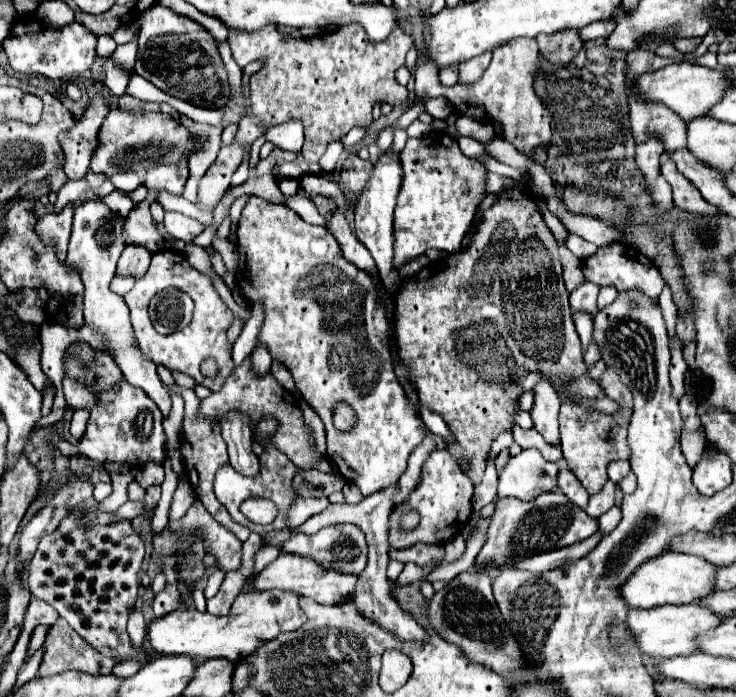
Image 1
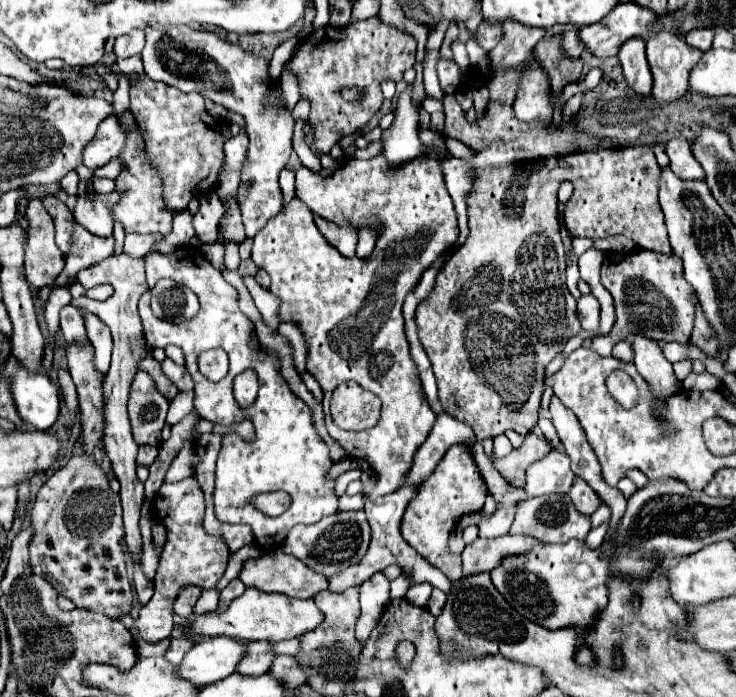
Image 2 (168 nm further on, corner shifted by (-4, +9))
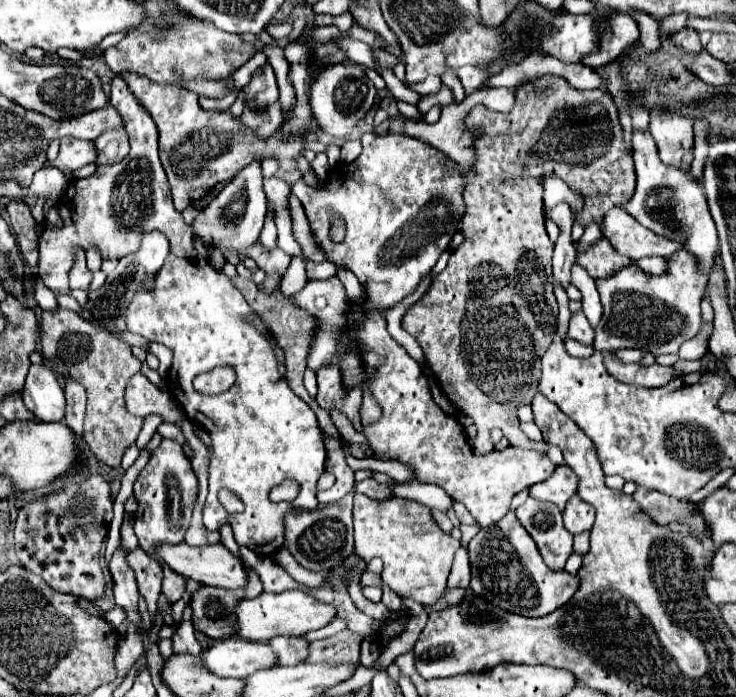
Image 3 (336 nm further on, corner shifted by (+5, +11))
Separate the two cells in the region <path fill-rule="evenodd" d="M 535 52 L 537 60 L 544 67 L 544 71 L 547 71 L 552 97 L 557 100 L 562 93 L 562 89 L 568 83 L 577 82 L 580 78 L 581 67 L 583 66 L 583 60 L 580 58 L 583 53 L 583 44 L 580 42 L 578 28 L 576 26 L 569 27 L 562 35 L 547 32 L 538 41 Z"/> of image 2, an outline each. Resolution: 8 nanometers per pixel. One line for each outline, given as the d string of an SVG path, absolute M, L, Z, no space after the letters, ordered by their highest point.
M569 27L562 37L561 46L564 54L567 54L568 58L580 58L583 53L583 44L580 42L578 28Z
M547 32L535 46L537 60L544 67L544 71L547 71L551 94L556 100L568 83L578 81L583 66L581 58L568 58L564 54L562 39L560 34Z

